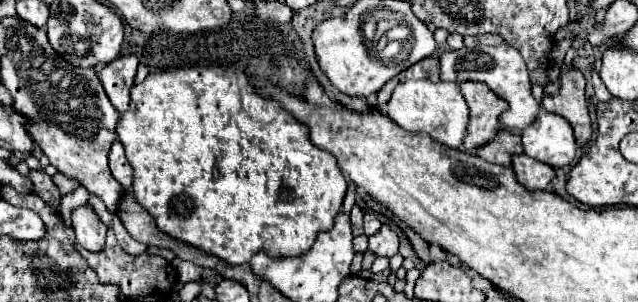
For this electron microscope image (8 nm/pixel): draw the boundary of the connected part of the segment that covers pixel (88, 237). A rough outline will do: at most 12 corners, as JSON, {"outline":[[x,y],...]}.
{"outline":[[90,204],[72,212],[76,242],[86,250],[104,248],[108,228]]}

